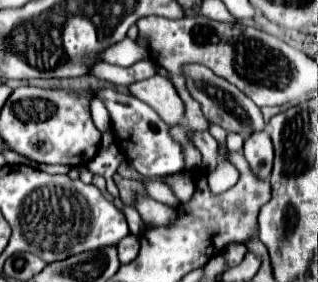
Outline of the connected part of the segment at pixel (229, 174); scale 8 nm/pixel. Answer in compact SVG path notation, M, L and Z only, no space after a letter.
M219 146L219 150L221 150L221 166L207 178L211 194L221 194L221 192L229 190L231 186L235 186L239 180L237 168L225 158L225 148Z

